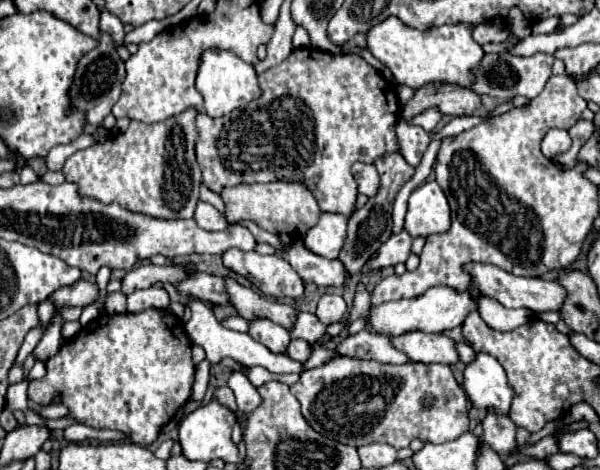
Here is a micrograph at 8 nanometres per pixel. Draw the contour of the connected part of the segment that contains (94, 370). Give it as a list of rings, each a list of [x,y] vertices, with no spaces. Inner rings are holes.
[[[150,308],[138,314],[106,314],[98,318],[94,326],[84,328],[76,338],[66,342],[56,356],[46,360],[46,376],[30,382],[28,396],[42,406],[64,402],[70,408],[70,416],[80,424],[122,430],[132,436],[132,442],[148,446],[156,440],[160,428],[176,414],[176,410],[190,400],[194,378],[190,348],[192,342],[184,334],[184,322],[170,310]]]

